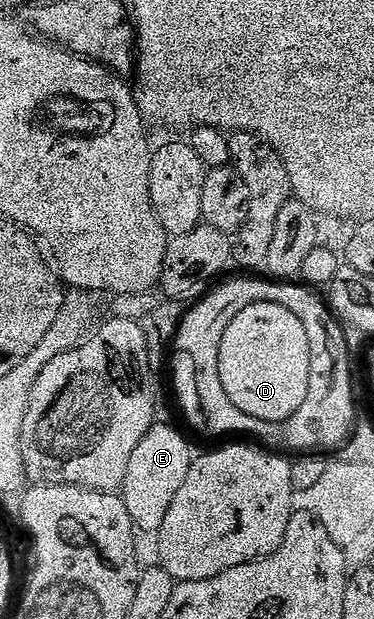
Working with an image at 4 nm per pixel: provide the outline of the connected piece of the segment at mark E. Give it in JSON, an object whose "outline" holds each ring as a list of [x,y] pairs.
{"outline":[[[161,423],[154,424],[139,447],[135,447],[135,455],[131,455],[131,463],[127,463],[127,475],[119,496],[127,507],[127,515],[131,515],[134,526],[142,534],[155,535],[161,530],[163,519],[167,519],[167,511],[171,511],[171,503],[175,503],[175,495],[179,495],[179,487],[187,480],[194,460],[195,452],[188,439],[179,430]]]}

